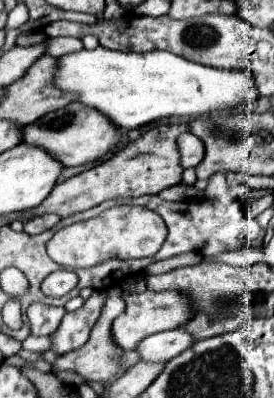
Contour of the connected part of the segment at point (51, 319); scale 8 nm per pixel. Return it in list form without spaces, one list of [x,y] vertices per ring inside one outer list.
[[[32,303],[27,310],[32,336],[50,336],[58,330],[66,308],[50,308],[46,304]]]

